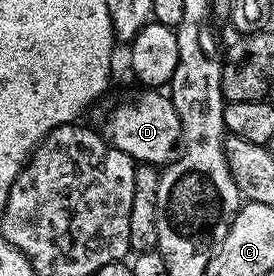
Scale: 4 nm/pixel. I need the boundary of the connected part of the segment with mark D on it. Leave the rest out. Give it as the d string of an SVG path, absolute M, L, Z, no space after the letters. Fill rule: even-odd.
M146 89L138 103L122 103L110 115L105 134L113 147L128 153L138 163L165 165L174 158L180 147L182 122L176 117L172 101L161 90Z

